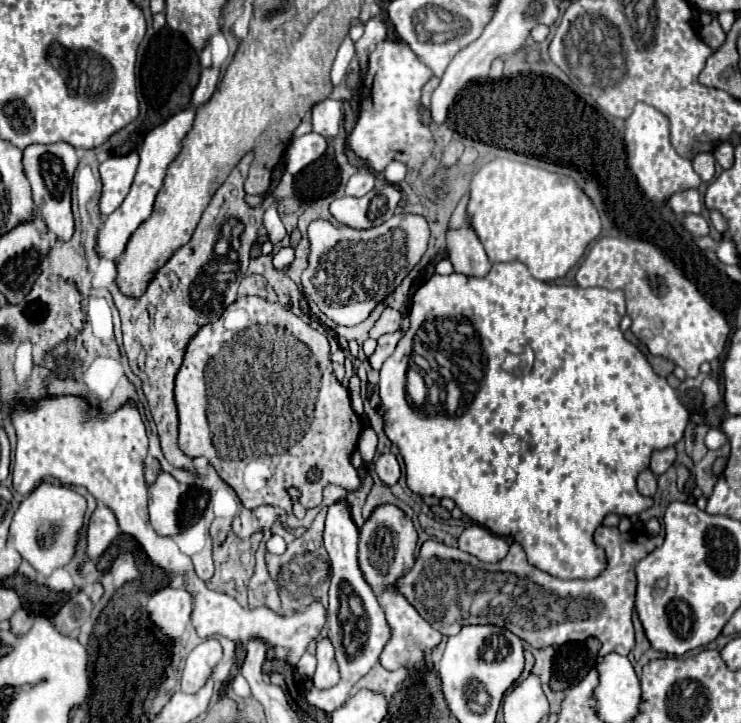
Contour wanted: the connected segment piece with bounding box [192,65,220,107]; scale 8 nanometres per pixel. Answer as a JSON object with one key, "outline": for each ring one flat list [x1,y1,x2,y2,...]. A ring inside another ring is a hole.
{"outline":[[204,67,202,73,200,73,200,81,194,89,194,95,192,95,192,107,198,107,202,103,206,103,214,89,216,89,216,83,218,83,218,77,220,77,220,69,218,67]]}

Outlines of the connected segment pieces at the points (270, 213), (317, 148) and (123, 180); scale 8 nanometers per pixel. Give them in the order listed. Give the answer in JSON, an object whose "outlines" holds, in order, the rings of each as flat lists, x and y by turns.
{"outlines":[[[270,205,268,211,264,213,264,227,266,227,268,233,270,233,270,241,272,241,274,245,280,245,282,237,286,235,286,231,284,231,284,225,282,225,282,221,280,221,278,209,276,209,274,205]],[[306,133,294,139,288,147,286,155,286,171,290,175,298,175,306,165,316,161,326,151,326,139,318,133]],[[130,151,128,155,120,157,108,157,104,163,100,163,100,177,102,177,100,213,104,217,122,205,134,181,136,167,138,167,138,151]]]}

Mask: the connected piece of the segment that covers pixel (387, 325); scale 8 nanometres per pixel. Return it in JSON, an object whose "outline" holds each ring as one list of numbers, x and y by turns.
{"outline":[[386,307,380,315,380,319,374,323,374,327,370,329,370,337,372,339,378,339,380,335,386,335,386,333,394,333,400,329,400,323,402,323,402,315,400,311,392,309,392,307]]}

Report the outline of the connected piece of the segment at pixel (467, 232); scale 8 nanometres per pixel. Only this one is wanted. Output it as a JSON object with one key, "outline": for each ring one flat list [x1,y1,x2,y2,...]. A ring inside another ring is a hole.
{"outline":[[464,223,458,229,446,229,446,243,448,243,448,259,454,265,456,273,484,277,492,263,470,223]]}

